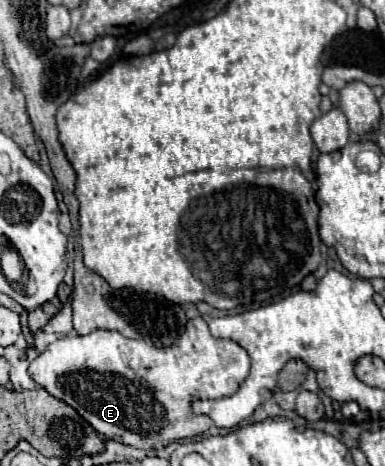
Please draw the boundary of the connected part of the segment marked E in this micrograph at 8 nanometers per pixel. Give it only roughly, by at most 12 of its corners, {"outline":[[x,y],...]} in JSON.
{"outline":[[200,316],[170,348],[112,330],[28,366],[98,434],[142,450],[204,434],[248,352]]}

